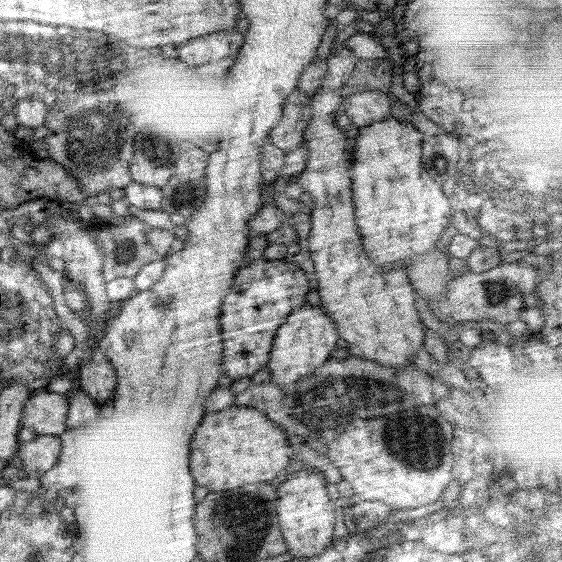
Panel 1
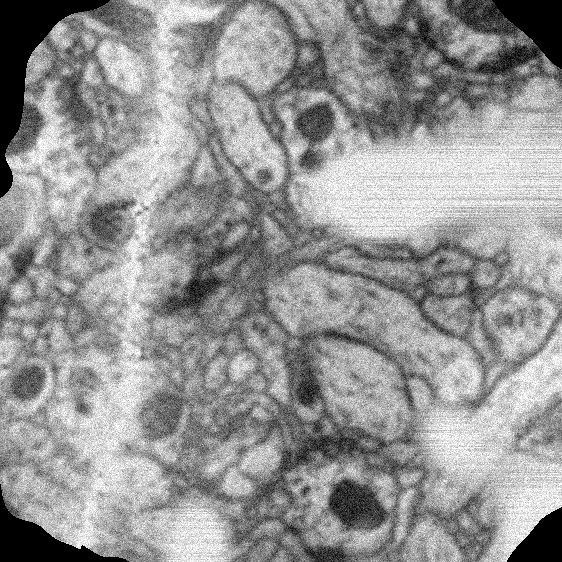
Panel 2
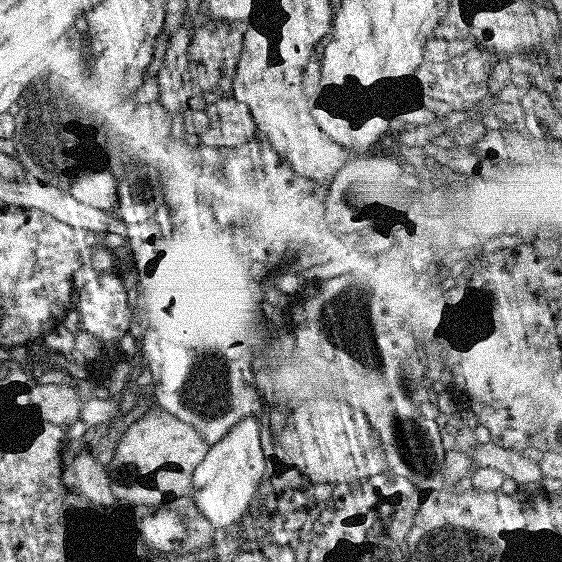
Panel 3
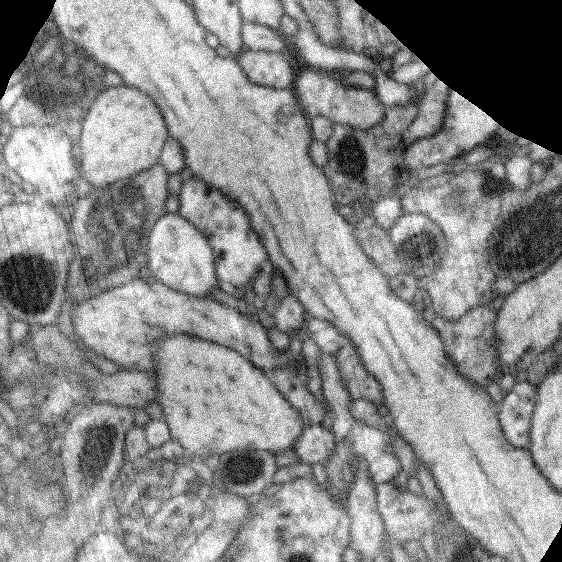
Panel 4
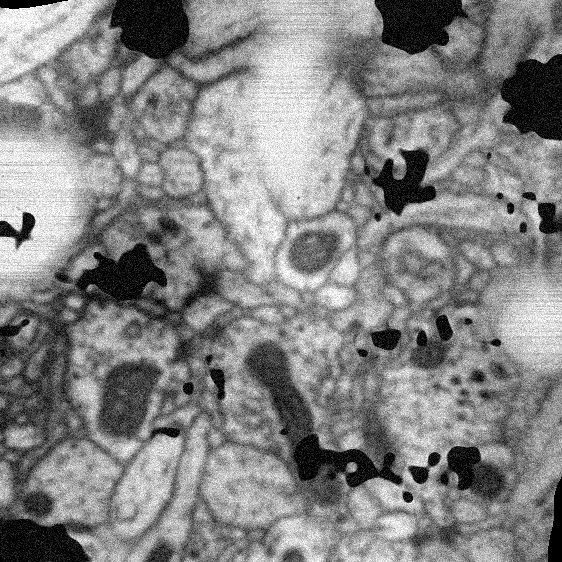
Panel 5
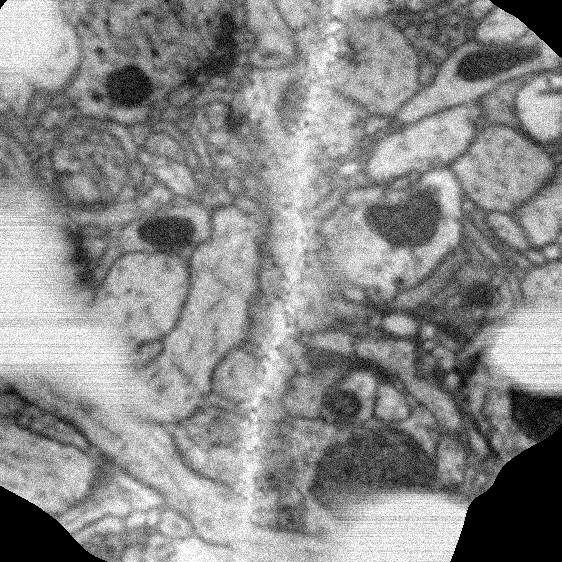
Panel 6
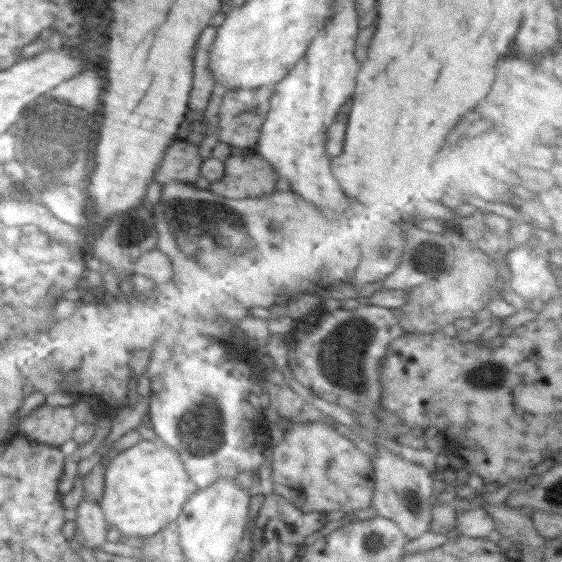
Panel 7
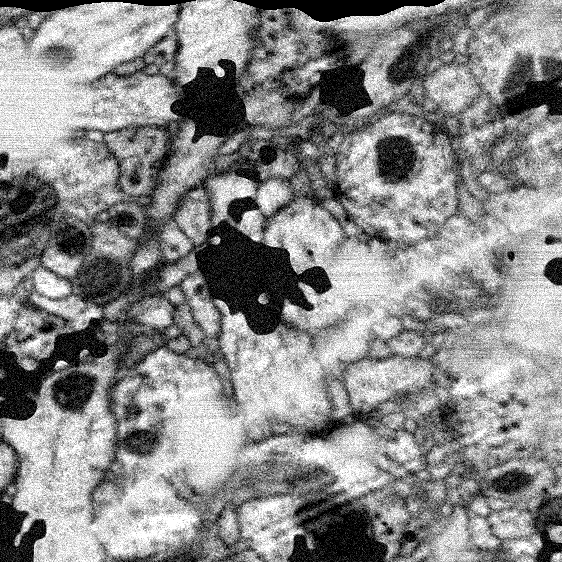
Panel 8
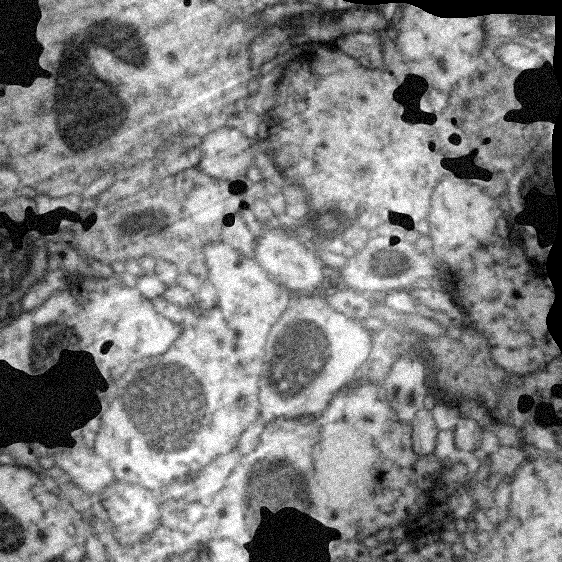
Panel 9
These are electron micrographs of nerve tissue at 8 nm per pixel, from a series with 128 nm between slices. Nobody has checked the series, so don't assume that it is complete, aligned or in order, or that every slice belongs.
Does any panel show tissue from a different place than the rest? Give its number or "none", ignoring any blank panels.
9

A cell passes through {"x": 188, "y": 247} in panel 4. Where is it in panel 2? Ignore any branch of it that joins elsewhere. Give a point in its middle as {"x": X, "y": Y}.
{"x": 255, "y": 152}

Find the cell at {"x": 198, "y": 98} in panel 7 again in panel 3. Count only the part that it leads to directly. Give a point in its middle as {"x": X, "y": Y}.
{"x": 176, "y": 8}

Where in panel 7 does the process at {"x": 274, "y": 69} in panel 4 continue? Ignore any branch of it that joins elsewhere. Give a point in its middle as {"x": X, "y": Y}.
{"x": 50, "y": 425}

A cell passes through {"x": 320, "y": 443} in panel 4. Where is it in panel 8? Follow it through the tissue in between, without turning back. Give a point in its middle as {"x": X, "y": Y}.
{"x": 271, "y": 195}

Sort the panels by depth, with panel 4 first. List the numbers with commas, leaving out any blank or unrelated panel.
4, 1, 8, 2, 6, 5, 3, 7

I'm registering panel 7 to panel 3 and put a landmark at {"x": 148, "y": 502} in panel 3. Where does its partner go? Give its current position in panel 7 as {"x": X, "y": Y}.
{"x": 137, "y": 525}

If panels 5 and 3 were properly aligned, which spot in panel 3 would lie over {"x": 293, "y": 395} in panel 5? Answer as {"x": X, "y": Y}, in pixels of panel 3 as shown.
{"x": 377, "y": 355}

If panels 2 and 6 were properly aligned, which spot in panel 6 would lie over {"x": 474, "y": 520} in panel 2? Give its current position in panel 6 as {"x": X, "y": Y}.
{"x": 19, "y": 403}

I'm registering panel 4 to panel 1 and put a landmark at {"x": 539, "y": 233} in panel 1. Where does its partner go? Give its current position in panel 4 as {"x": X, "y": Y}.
{"x": 125, "y": 505}

